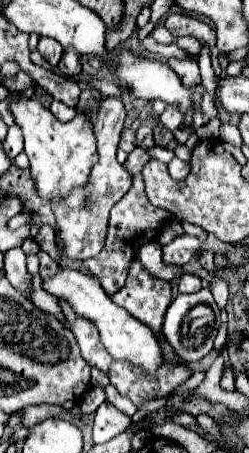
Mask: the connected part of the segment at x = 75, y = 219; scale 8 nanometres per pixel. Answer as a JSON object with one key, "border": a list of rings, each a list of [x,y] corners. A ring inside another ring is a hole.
{"border":[[[110,96],[102,100],[102,106],[98,110],[98,120],[94,122],[94,136],[98,142],[98,162],[94,164],[90,172],[88,184],[78,190],[72,190],[54,208],[56,222],[58,222],[58,236],[64,244],[64,256],[70,260],[88,260],[102,250],[110,210],[120,198],[124,198],[124,194],[132,186],[132,178],[128,170],[116,160],[116,150],[118,150],[124,118],[126,118],[126,110],[120,98]]]}

